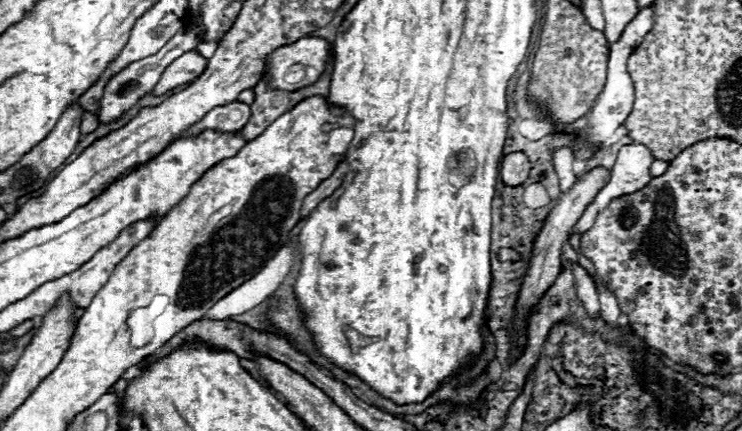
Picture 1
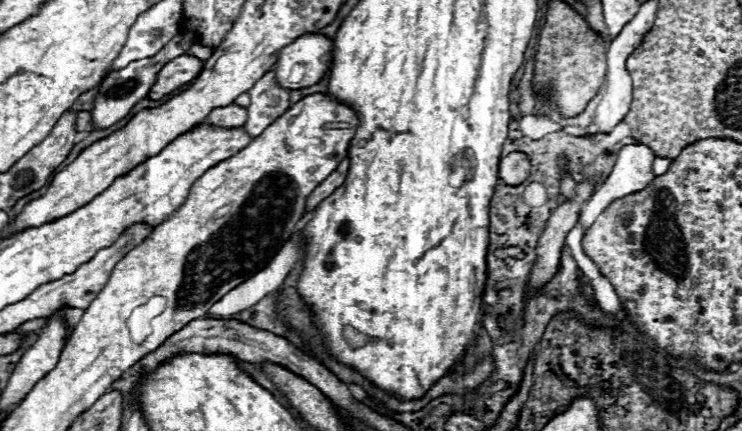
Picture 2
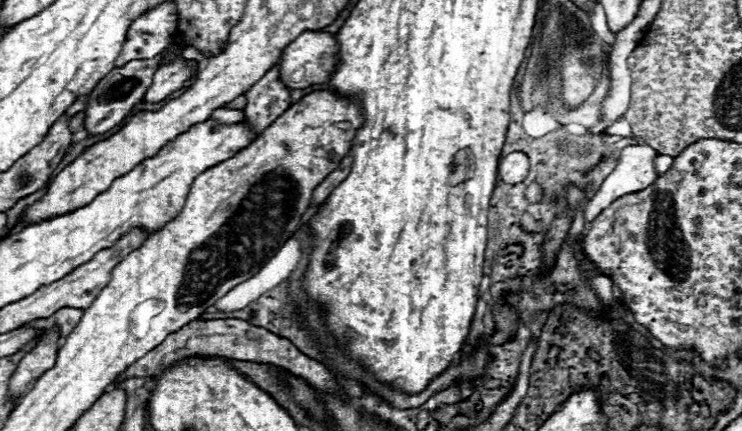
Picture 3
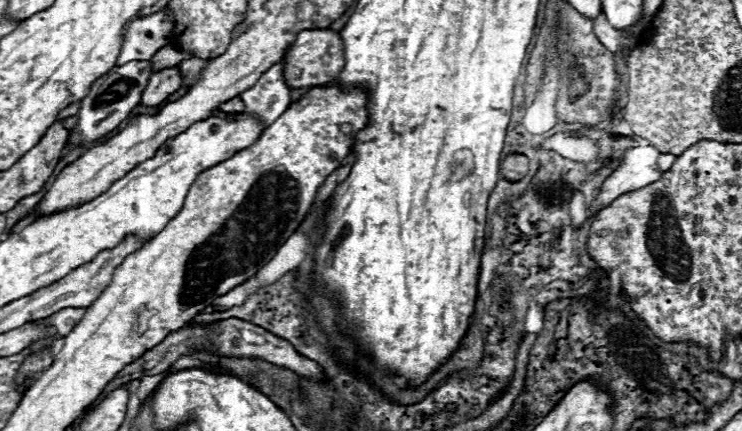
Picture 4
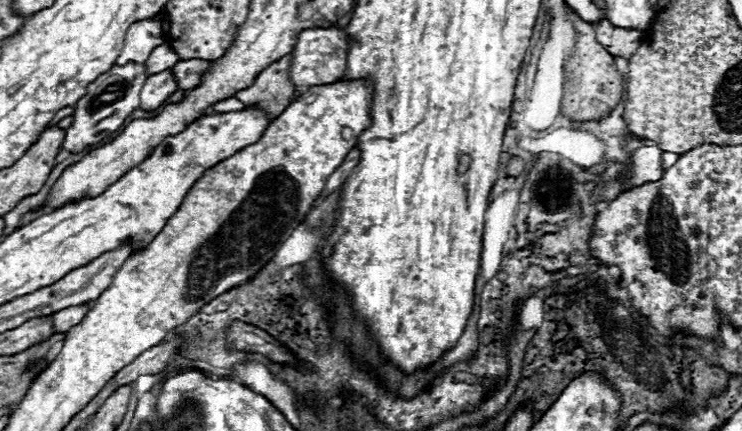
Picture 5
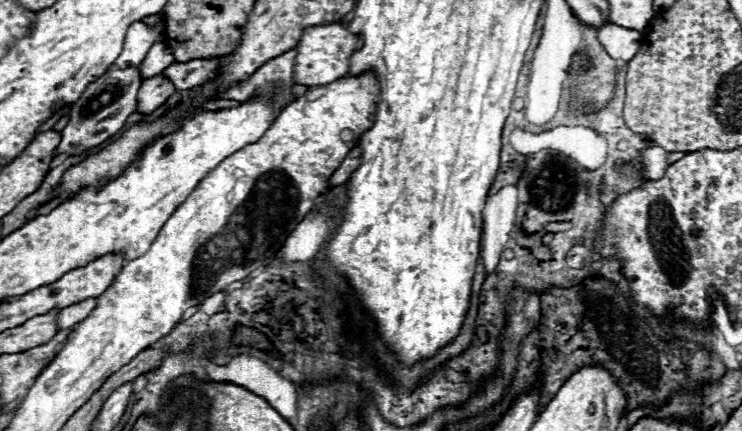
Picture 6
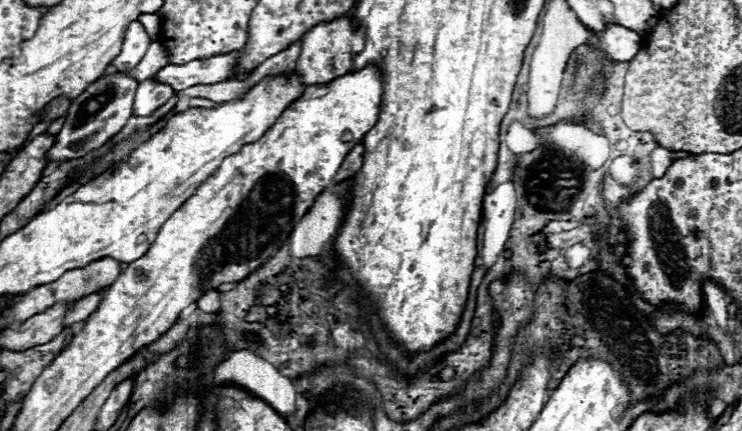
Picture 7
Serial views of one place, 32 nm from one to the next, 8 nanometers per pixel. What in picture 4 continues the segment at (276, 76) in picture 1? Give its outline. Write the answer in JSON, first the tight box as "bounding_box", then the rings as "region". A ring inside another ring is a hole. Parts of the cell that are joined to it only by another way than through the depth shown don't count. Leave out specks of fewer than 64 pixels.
{"bounding_box":[284,30,344,88],"region":[[[304,30],[298,34],[294,44],[284,54],[284,80],[292,88],[310,88],[328,84],[334,76],[342,70],[344,54],[342,54],[342,40],[338,32],[330,30]]]}

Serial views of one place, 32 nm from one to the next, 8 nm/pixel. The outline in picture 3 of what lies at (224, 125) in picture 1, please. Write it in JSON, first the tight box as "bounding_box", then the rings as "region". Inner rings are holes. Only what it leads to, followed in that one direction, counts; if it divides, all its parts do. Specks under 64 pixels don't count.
{"bounding_box":[210,108,244,124],"region":[[[216,108],[210,114],[210,120],[216,120],[220,124],[238,124],[244,120],[244,110],[236,110],[236,108]]]}

